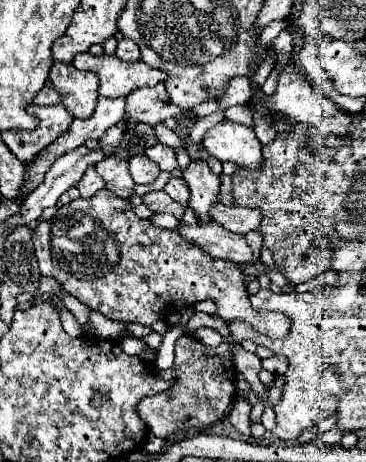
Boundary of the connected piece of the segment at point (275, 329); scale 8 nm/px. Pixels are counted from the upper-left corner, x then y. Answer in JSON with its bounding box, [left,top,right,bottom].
[32,189,292,339]

